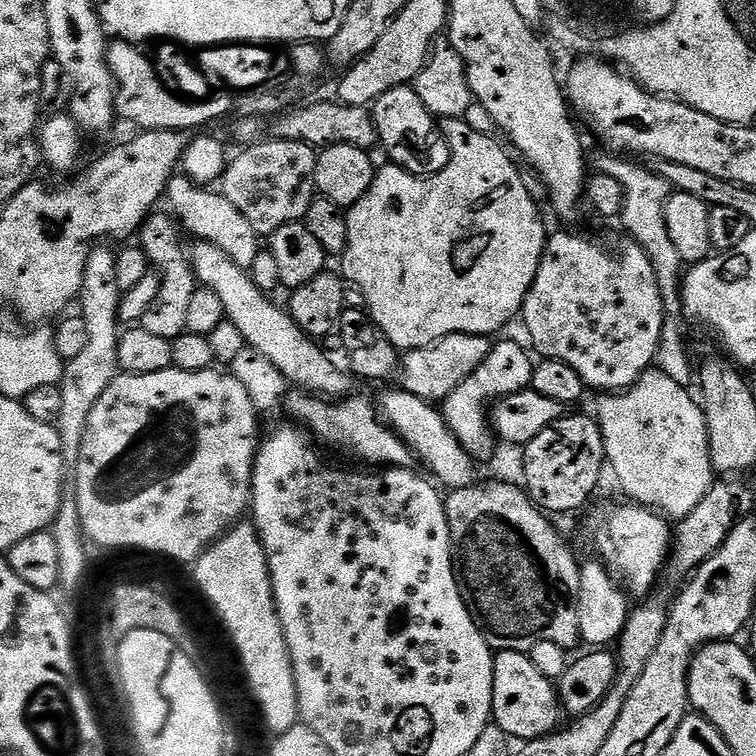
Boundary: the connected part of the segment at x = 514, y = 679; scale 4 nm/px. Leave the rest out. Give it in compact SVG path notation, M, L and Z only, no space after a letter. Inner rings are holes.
M496 652L494 662L494 698L492 699L491 723L497 724L505 734L516 742L536 740L548 736L561 727L562 705L558 688L534 666L527 652Z

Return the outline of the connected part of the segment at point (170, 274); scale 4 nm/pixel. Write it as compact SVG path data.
M149 215L138 233L139 247L143 248L144 253L148 255L149 265L155 266L160 271L158 298L154 298L154 302L150 302L150 310L146 310L142 326L149 334L173 341L177 340L183 332L188 331L186 314L194 290L198 287L198 281L192 269L189 253L186 251L186 244L184 248L183 238L185 239L185 237L182 235L181 225L171 215L156 215Z

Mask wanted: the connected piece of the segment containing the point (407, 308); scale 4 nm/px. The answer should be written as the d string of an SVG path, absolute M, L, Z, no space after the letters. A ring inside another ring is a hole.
M445 119L442 124L442 131L444 137L448 140L448 145L450 146L450 162L446 165L441 172L434 174L433 176L416 176L412 172L407 172L405 168L400 168L396 164L391 162L385 163L385 168L381 167L376 173L376 177L372 179L372 185L370 190L366 190L366 194L362 194L362 198L358 198L358 202L353 204L351 208L347 209L346 215L348 217L348 241L344 247L342 253L342 259L344 259L344 272L342 271L342 276L349 285L352 284L357 288L358 291L364 295L364 300L368 305L366 305L366 311L369 316L377 326L384 331L386 338L390 338L390 342L397 350L407 350L410 348L425 348L430 346L434 342L438 342L442 338L446 338L446 334L474 334L475 336L492 336L496 334L499 328L504 328L512 319L519 317L521 315L522 309L524 307L524 299L526 294L530 290L530 286L534 282L534 278L538 274L538 266L542 262L542 254L544 253L544 246L548 243L548 238L550 235L549 229L544 229L544 220L540 217L540 212L538 209L537 201L532 199L532 195L529 194L528 188L524 185L524 178L521 169L516 169L516 164L511 160L510 157L504 153L505 145L501 143L495 135L489 134L487 132L479 132L474 130L474 126L470 126L463 119Z

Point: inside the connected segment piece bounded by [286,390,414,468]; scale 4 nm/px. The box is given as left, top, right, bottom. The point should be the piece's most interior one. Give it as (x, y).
(355, 427)

